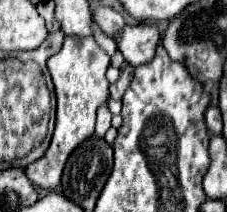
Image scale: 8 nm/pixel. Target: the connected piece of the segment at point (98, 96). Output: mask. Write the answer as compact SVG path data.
M67 36L63 48L47 60L47 68L51 72L57 92L57 122L51 144L43 154L43 158L25 166L25 172L35 186L45 190L55 188L61 182L61 174L69 154L75 150L75 146L79 146L79 142L83 142L93 134L95 112L109 98L109 82L105 78L107 66L109 66L109 54L97 46L93 36L85 36L85 38Z

